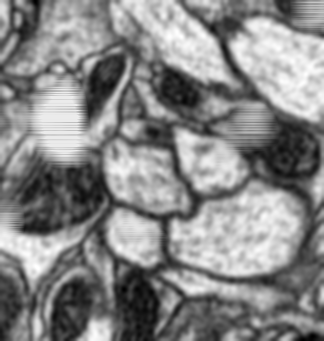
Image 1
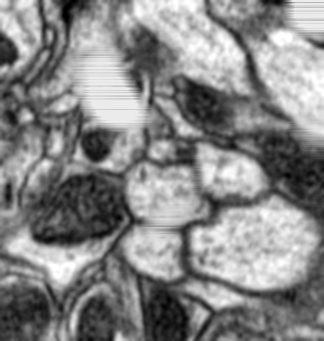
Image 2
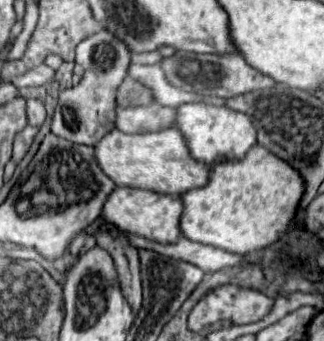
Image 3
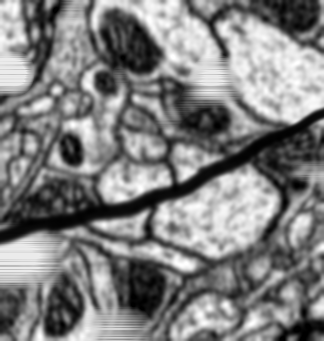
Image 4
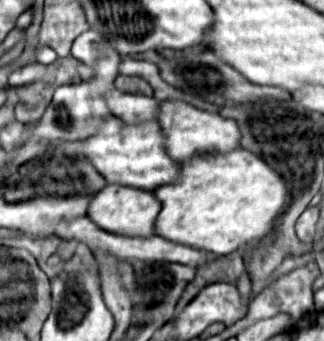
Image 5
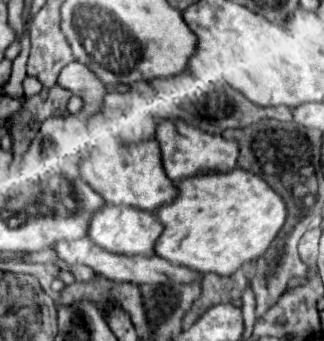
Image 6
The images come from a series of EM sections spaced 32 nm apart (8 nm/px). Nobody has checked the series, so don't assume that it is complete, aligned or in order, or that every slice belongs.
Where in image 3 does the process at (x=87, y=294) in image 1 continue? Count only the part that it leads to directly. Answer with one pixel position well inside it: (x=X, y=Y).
(x=98, y=322)

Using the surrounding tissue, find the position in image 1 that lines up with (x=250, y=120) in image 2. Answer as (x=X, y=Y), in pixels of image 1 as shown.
(x=227, y=105)

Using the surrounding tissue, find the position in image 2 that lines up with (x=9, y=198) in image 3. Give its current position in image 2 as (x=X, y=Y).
(x=24, y=220)

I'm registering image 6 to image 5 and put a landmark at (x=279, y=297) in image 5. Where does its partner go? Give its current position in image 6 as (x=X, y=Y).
(x=284, y=317)

